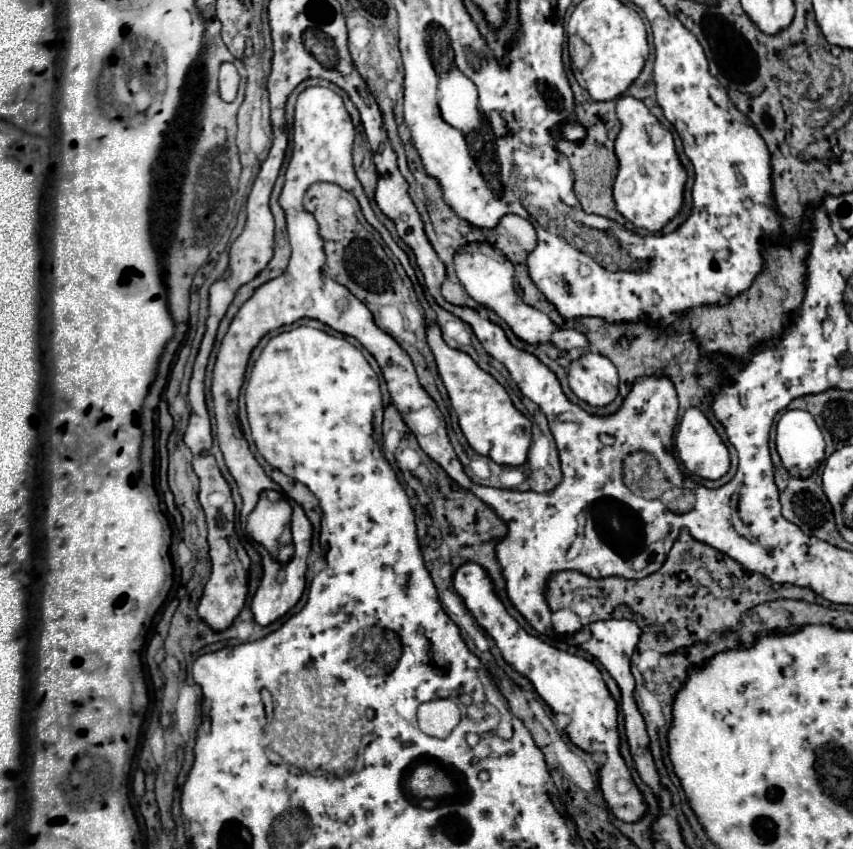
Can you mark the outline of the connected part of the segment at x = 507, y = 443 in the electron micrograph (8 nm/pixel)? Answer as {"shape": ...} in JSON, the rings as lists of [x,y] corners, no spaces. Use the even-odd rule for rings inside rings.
{"shape":[[[436,321],[426,323],[426,333],[428,333],[428,345],[438,365],[438,373],[444,381],[450,403],[458,415],[460,429],[466,441],[470,443],[470,447],[476,453],[490,457],[498,465],[512,465],[512,467],[524,465],[528,449],[530,449],[530,441],[532,441],[530,421],[514,407],[506,389],[490,373],[482,371],[472,361],[470,355],[458,349],[452,349],[444,343]]]}

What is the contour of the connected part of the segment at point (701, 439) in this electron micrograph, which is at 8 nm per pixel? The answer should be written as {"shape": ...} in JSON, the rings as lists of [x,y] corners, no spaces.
{"shape":[[[690,407],[684,413],[684,417],[680,419],[678,431],[676,431],[676,451],[678,451],[680,459],[684,461],[684,465],[688,467],[688,471],[692,471],[694,475],[704,477],[704,479],[720,479],[722,475],[726,475],[726,471],[730,467],[730,453],[728,453],[724,441],[720,439],[720,435],[716,433],[716,429],[708,421],[708,417],[698,407]]]}

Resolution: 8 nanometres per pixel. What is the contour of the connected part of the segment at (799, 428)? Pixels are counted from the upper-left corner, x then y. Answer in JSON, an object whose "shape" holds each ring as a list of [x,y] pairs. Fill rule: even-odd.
{"shape":[[[786,411],[776,423],[776,447],[782,465],[794,477],[812,475],[825,457],[825,441],[808,411]]]}

